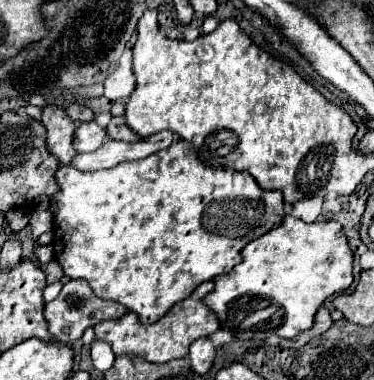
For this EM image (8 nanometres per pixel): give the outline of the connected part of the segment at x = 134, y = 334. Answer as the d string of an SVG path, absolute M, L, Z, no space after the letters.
M211 282L199 284L191 296L187 296L185 300L175 304L163 318L159 318L153 324L141 324L135 312L127 312L125 316L117 318L117 320L101 320L101 324L93 326L95 338L107 342L113 348L115 356L135 354L135 356L141 356L155 364L163 364L163 362L169 362L175 358L185 358L189 344L193 340L209 336L219 330L217 316L203 304L203 296L211 290L213 290Z

